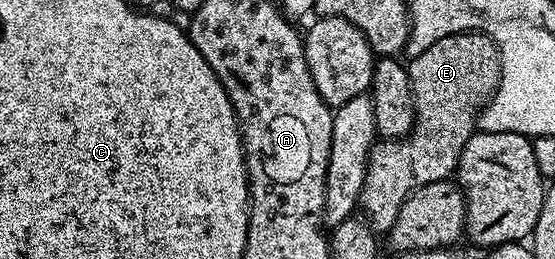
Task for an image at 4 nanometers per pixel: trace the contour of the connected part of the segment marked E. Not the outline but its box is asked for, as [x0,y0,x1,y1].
[360,33,502,235]

